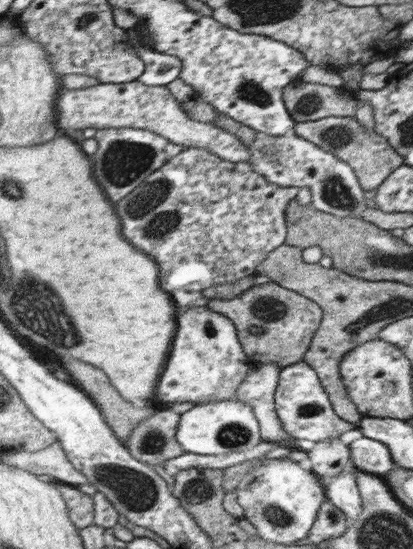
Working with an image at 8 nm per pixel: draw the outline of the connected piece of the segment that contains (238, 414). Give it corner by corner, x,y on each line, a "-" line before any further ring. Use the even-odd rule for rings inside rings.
238,397
223,402
197,404
188,412
183,412
176,440
184,453
205,456
218,456
229,452
241,453
255,448
262,442
259,422
252,412
252,405
241,402

